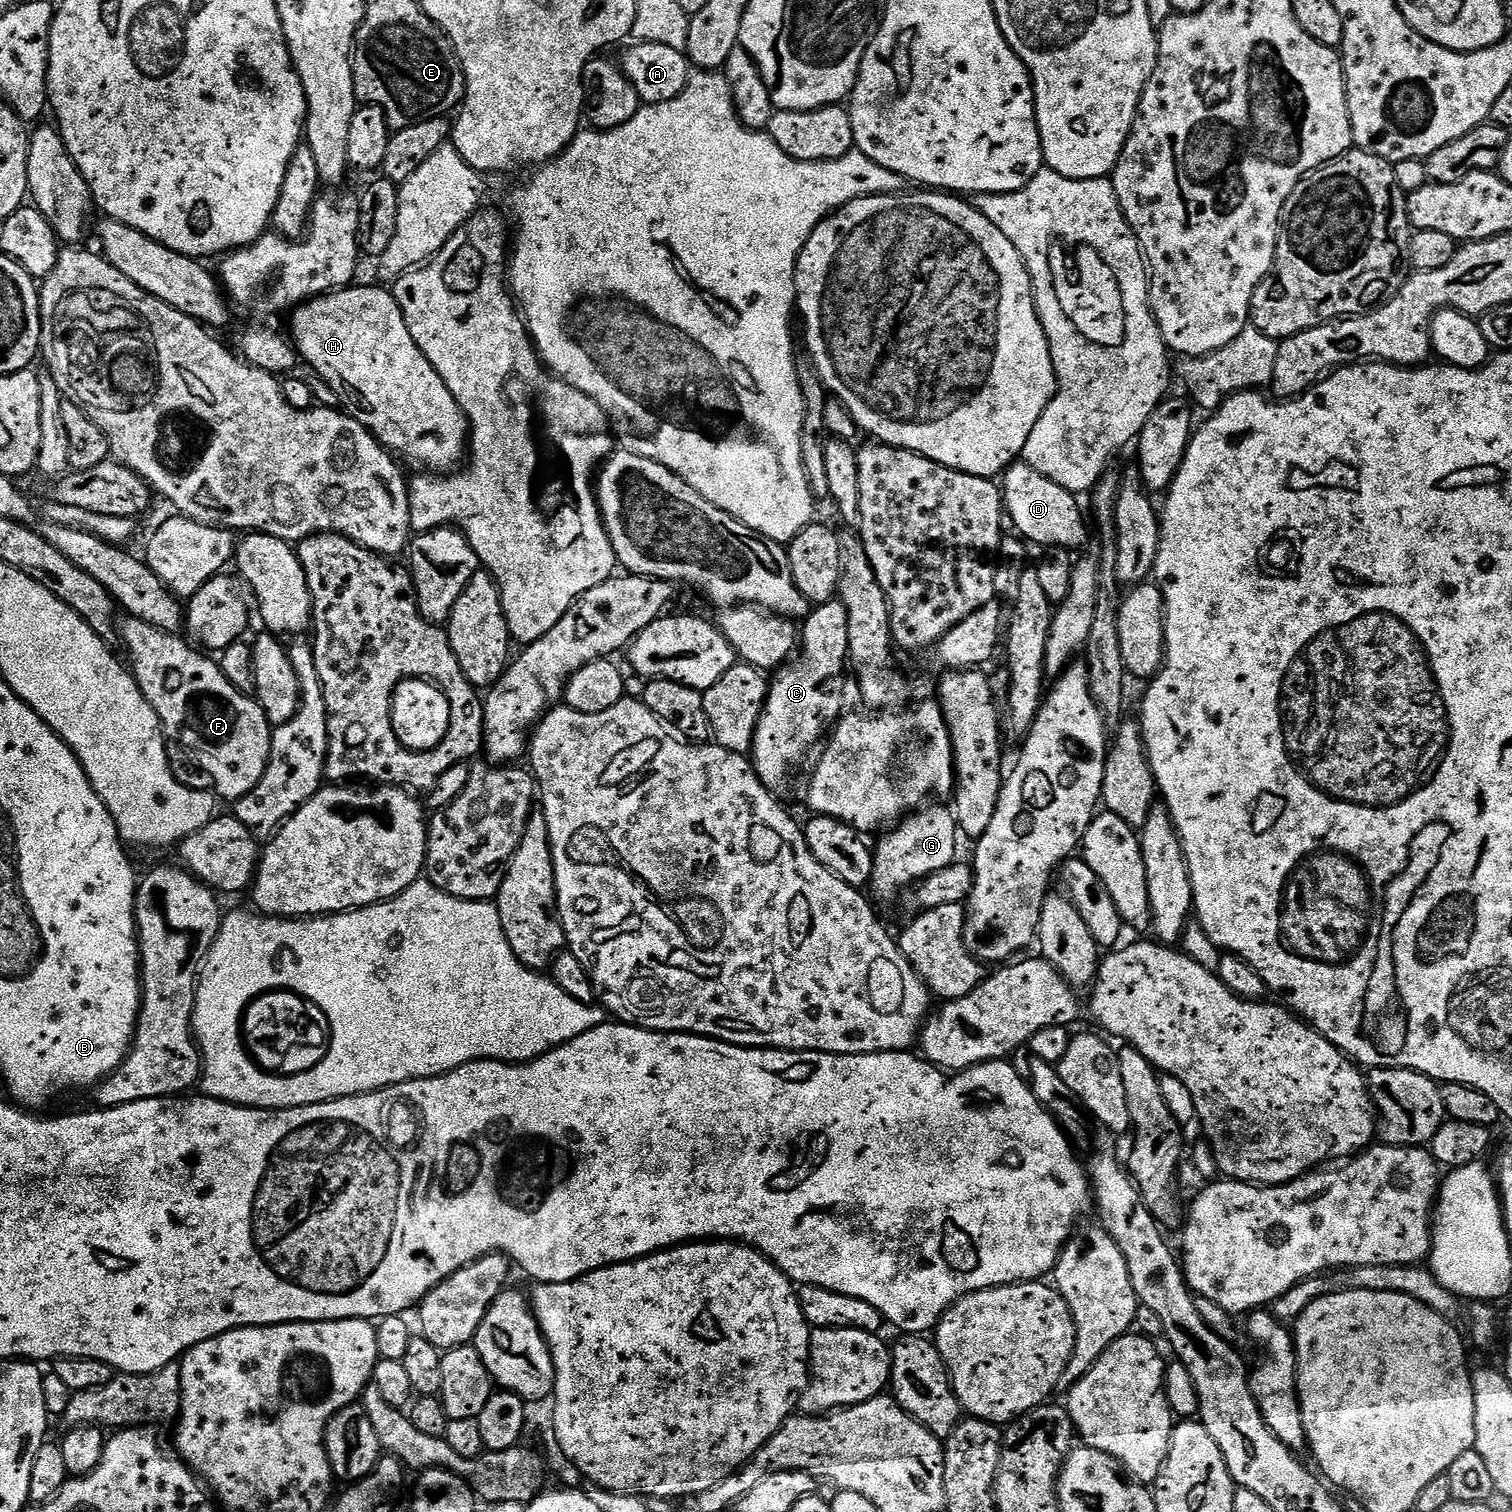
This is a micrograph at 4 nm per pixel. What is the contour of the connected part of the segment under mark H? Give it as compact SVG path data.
M356 287L316 296L291 313L290 339L299 359L303 363L305 360L312 367L311 371L334 390L339 407L367 428L389 452L397 457L404 456L405 465L408 463L416 468L412 470L424 474L451 473L465 459L466 445L470 440L468 420L456 402L456 395L450 394L448 384L442 382L438 370L434 370L426 354L418 350L416 337L406 326L406 318L395 295L389 289L387 292L384 288Z

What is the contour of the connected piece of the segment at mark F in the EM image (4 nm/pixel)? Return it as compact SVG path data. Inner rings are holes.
M124 618L119 621L118 636L124 639L127 663L136 677L136 685L154 714L158 714L165 737L169 741L177 740L200 763L201 770L212 779L211 791L221 801L235 802L250 794L250 790L262 782L262 774L266 774L272 741L273 727L259 702L236 689L224 676L219 663L189 643L183 635L163 632L135 618Z

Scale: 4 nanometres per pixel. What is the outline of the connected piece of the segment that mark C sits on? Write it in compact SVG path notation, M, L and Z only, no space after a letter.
M839 598L815 605L799 629L798 655L771 677L750 753L756 776L768 789L782 787L792 772L792 764L802 763L808 751L816 743L819 745L840 719L840 684L836 679L843 674L844 668L846 672L850 660L849 638L850 618Z

